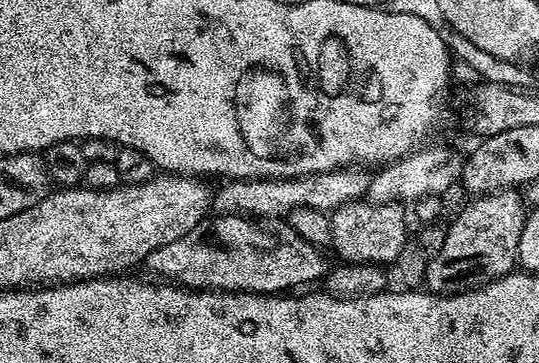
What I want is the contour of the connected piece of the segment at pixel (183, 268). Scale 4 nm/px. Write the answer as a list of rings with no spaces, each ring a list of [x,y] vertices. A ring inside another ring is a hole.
[[[281,218],[270,220],[274,225],[274,255],[270,251],[262,251],[262,255],[250,255],[250,251],[230,250],[230,255],[222,255],[222,251],[198,251],[204,235],[196,230],[180,237],[180,241],[172,241],[172,245],[156,249],[156,253],[148,253],[145,270],[175,285],[215,293],[248,291],[252,295],[277,295],[301,288],[298,287],[301,283],[314,283],[317,279],[319,282],[328,270],[323,248],[310,244]]]

